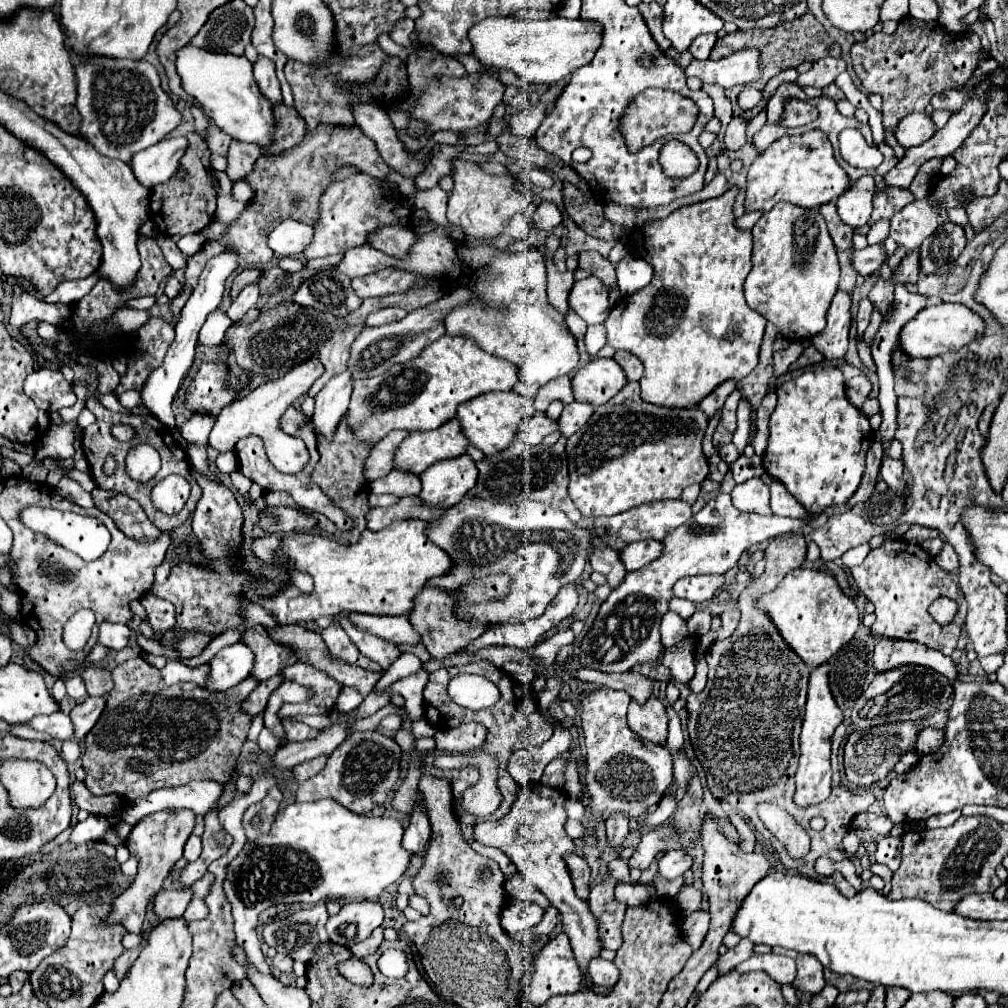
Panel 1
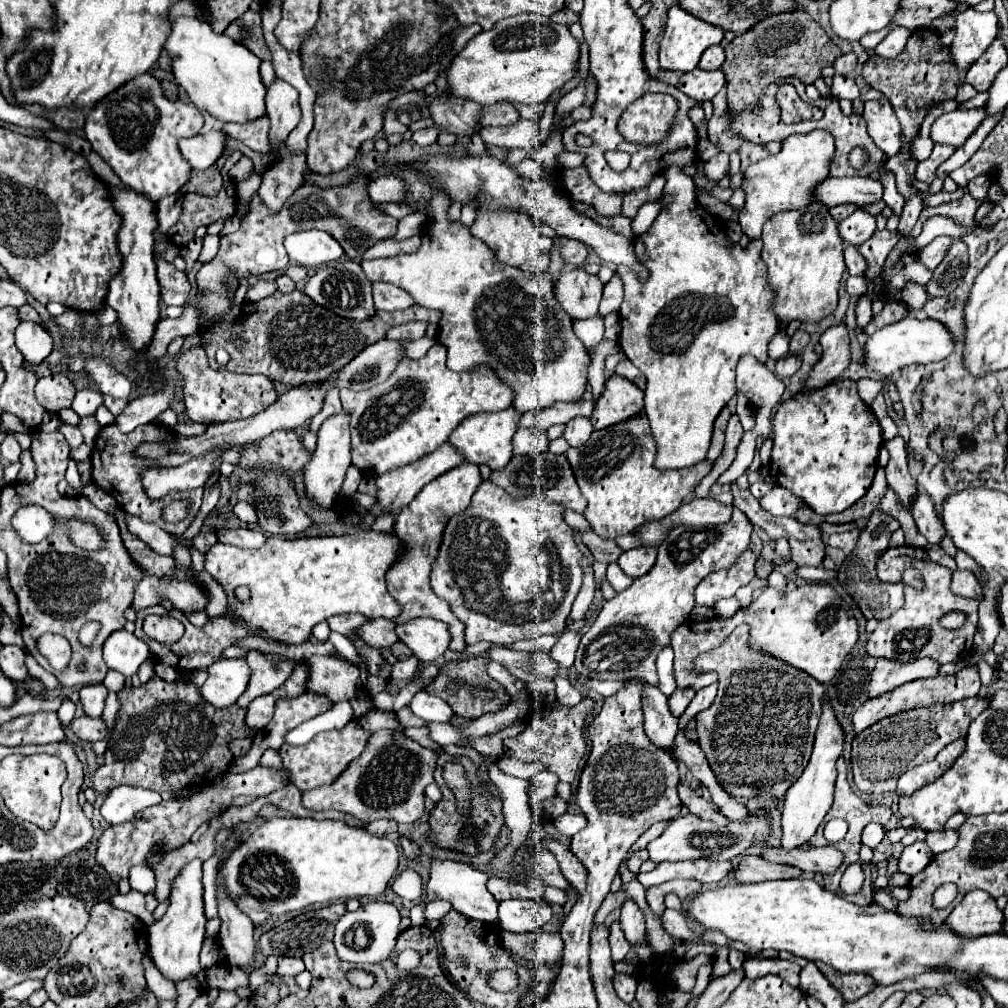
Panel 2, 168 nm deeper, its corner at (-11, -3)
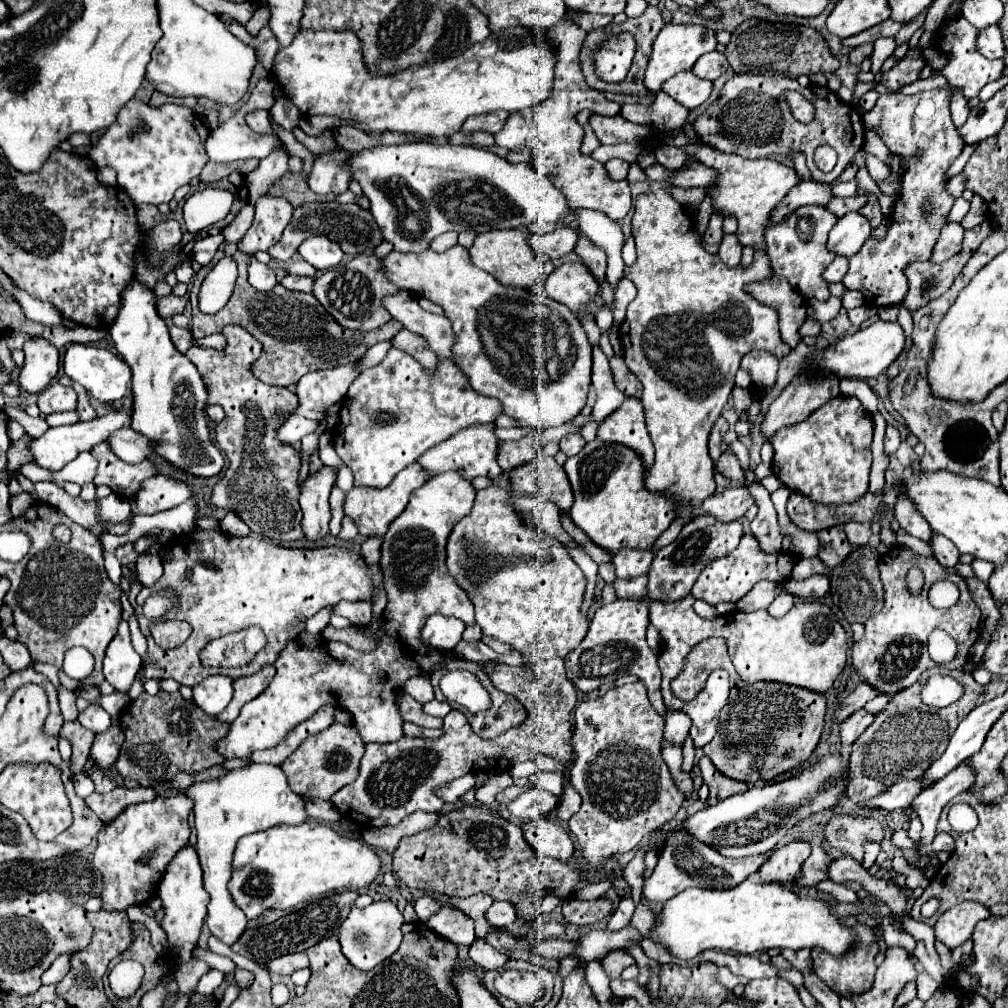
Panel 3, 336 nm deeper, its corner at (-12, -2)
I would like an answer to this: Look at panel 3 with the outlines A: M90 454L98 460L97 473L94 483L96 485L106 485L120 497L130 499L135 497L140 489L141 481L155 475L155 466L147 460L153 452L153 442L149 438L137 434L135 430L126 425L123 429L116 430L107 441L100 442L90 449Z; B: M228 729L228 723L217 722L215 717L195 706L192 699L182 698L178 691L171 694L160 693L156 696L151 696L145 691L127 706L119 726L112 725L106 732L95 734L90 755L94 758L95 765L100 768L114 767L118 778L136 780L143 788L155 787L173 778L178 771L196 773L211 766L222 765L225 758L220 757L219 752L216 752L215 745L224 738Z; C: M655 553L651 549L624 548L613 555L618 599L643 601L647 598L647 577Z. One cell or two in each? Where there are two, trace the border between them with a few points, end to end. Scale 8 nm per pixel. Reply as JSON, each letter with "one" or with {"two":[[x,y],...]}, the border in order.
{"A":{"two":[[107,441],[106,443],[109,448],[124,461],[136,463],[147,460]]},"B":{"two":[[120,726],[124,739],[114,767]]},"C":{"two":[[645,576],[637,575],[616,579]]}}

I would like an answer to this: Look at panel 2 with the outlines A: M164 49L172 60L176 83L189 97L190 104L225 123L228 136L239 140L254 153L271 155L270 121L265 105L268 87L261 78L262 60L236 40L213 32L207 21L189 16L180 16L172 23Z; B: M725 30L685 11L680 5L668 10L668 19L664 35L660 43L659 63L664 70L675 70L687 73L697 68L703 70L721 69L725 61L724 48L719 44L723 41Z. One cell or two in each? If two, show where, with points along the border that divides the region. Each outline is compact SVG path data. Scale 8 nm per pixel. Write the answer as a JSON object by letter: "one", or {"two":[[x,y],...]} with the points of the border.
{"A":{"two":[[267,117],[259,117],[242,123],[227,122],[225,124]]},"B":{"two":[[718,44],[711,44],[700,55],[698,65]]}}

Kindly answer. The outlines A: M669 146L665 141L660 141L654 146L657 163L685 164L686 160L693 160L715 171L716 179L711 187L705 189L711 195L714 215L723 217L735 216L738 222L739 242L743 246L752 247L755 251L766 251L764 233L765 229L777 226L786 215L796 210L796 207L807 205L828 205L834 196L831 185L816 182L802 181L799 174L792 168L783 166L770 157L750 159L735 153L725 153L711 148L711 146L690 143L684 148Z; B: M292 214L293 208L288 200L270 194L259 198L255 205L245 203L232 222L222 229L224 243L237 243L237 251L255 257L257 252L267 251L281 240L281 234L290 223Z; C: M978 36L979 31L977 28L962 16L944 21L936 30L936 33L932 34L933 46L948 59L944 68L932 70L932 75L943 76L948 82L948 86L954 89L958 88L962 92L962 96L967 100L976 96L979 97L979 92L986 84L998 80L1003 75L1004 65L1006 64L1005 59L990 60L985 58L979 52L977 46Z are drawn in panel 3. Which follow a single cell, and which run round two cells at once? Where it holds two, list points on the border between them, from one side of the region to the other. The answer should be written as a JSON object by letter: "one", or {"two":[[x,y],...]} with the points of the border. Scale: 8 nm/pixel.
{"A":{"two":[[801,180],[771,210],[764,225],[765,228]]},"B":{"two":[[255,205],[249,228],[236,242]]},"C":"one"}

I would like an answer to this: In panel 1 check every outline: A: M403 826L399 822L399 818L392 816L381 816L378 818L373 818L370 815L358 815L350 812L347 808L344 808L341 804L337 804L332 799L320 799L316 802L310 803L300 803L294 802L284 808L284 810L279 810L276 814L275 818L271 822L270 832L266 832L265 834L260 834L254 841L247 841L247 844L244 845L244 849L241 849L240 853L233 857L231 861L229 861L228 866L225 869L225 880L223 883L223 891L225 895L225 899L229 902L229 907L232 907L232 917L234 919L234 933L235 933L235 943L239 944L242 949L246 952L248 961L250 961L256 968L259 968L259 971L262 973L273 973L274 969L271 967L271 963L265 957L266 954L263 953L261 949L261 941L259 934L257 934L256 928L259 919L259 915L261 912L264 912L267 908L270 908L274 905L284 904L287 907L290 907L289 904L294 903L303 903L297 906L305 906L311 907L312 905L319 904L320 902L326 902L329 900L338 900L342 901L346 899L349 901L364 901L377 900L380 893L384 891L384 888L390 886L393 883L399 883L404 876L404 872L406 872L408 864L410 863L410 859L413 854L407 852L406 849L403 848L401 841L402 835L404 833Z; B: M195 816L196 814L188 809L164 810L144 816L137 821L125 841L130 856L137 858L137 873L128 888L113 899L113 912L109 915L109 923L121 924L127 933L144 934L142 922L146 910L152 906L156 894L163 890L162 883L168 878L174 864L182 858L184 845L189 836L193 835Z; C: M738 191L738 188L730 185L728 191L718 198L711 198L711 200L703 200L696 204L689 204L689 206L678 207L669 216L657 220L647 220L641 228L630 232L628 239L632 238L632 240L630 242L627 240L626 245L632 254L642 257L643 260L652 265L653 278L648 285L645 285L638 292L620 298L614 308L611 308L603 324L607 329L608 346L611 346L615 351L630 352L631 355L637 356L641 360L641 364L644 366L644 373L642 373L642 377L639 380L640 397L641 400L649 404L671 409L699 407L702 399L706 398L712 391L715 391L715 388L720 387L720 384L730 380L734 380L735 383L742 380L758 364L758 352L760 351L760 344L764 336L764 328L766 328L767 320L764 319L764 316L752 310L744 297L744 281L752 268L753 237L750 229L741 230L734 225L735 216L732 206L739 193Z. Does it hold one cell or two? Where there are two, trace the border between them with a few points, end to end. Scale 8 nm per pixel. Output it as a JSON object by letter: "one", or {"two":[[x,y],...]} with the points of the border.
{"A":"one","B":"one","C":"one"}

